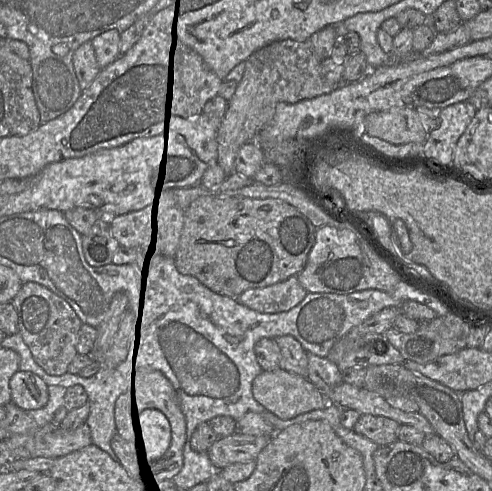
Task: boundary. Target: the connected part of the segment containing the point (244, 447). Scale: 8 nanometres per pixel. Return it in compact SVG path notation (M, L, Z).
M234 433L218 440L207 451L212 464L220 471L234 463L255 461L272 437Z

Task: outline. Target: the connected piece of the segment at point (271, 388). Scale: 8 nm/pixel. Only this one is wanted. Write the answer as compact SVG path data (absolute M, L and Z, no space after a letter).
M281 367L272 371L262 371L254 379L252 391L258 403L282 420L290 420L313 410L324 409L330 403L307 377L288 372Z

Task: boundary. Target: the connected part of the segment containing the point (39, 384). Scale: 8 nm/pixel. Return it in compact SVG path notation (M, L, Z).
M17 371L10 379L12 402L23 410L43 408L48 400L48 385L30 371Z

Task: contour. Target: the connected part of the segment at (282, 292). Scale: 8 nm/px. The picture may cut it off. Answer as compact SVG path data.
M292 276L271 286L248 289L238 300L244 306L260 313L279 313L297 306L307 294L298 276Z

